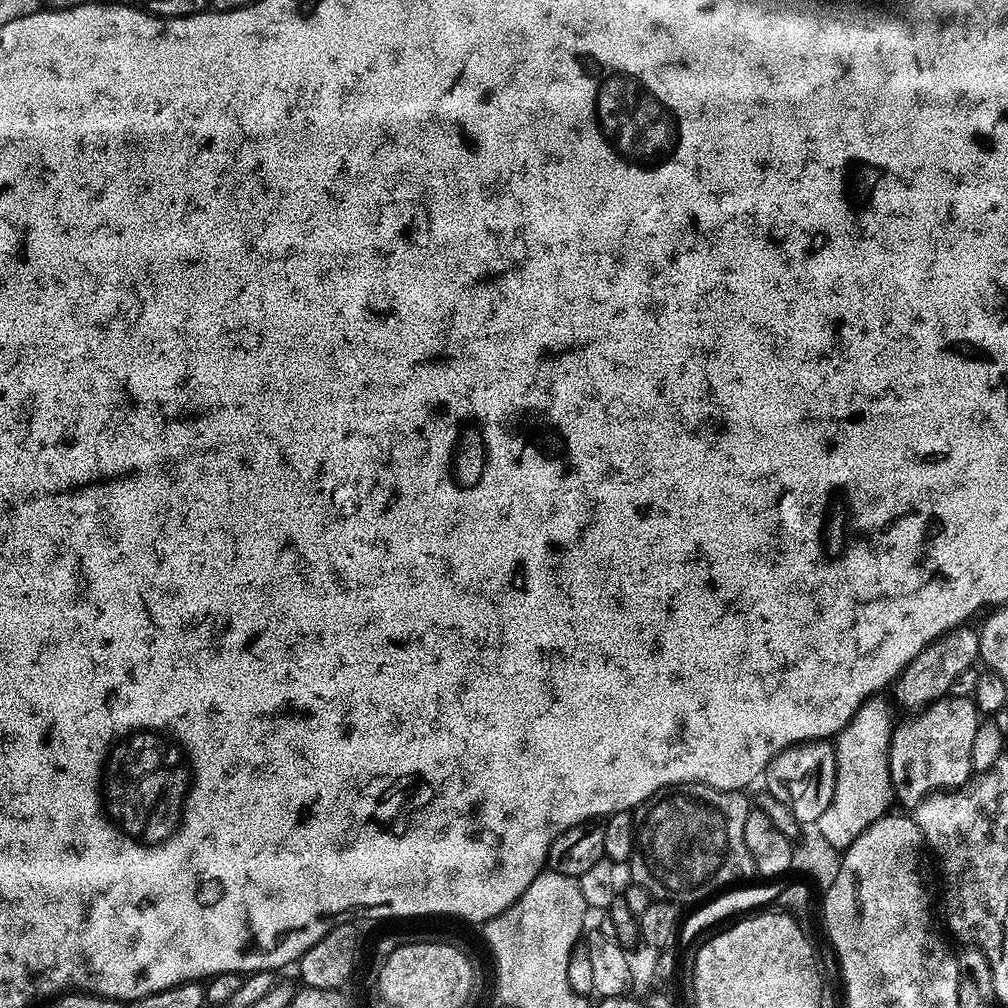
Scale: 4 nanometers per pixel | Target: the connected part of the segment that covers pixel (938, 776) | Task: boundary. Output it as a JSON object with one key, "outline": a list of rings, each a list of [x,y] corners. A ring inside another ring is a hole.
{"outline":[[[947,695],[927,708],[917,711],[909,720],[895,725],[890,742],[890,778],[897,801],[915,809],[925,796],[941,790],[964,787],[973,779],[970,750],[974,746],[974,734],[982,723],[981,713],[972,696]]]}

